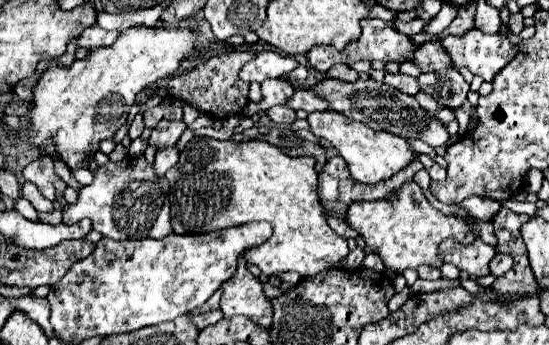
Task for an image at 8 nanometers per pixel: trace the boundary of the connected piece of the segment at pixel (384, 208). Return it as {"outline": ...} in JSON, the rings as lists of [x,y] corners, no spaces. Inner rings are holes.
{"outline":[[[410,181],[404,187],[400,187],[394,195],[392,201],[386,199],[378,199],[378,201],[354,201],[348,207],[348,225],[352,229],[356,229],[364,239],[366,245],[380,255],[382,263],[386,269],[392,269],[396,273],[402,273],[404,269],[418,269],[420,265],[430,265],[430,267],[440,267],[440,259],[438,259],[438,245],[444,239],[456,239],[458,243],[470,243],[476,235],[470,231],[468,221],[466,219],[458,219],[454,215],[442,215],[440,211],[436,211],[424,197],[422,189]]]}

